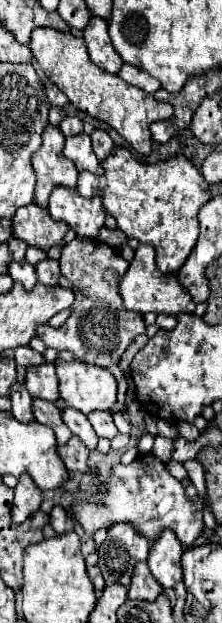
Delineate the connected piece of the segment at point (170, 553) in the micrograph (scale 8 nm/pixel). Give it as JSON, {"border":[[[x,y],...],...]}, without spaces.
{"border":[[[163,532],[157,542],[153,542],[147,564],[155,580],[163,586],[163,590],[173,588],[177,582],[183,580],[181,574],[181,554],[183,546],[179,544],[173,532]]]}

